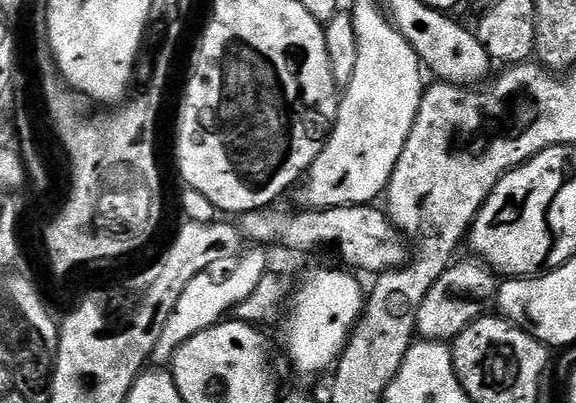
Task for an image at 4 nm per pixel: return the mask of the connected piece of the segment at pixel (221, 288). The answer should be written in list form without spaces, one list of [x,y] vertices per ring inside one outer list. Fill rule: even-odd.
[[[253,245],[248,248],[232,264],[233,271],[226,273],[222,279],[216,279],[213,273],[196,275],[179,293],[179,301],[175,301],[175,309],[171,309],[171,317],[167,317],[167,325],[163,325],[163,333],[159,333],[159,341],[153,350],[152,362],[157,365],[172,364],[173,354],[183,346],[195,333],[203,333],[216,323],[222,322],[241,302],[252,297],[259,281],[270,274],[269,255],[264,246]],[[249,251],[249,252],[248,252]],[[227,314],[228,315],[225,315]]]

